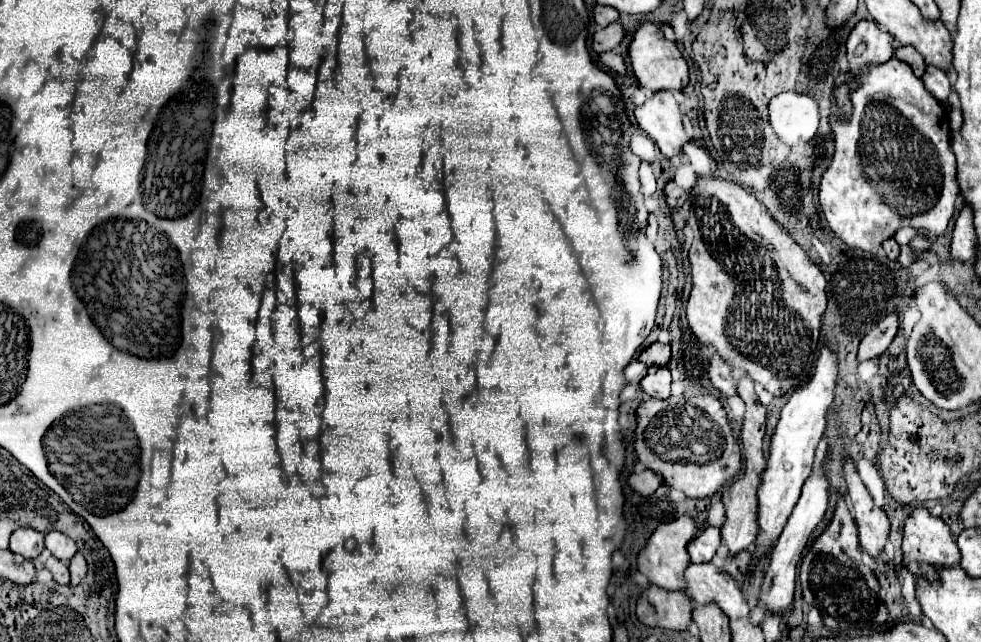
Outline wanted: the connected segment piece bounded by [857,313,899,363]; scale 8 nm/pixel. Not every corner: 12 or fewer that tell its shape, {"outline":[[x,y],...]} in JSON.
{"outline":[[887,315],[859,343],[857,361],[879,357],[899,329]]}

